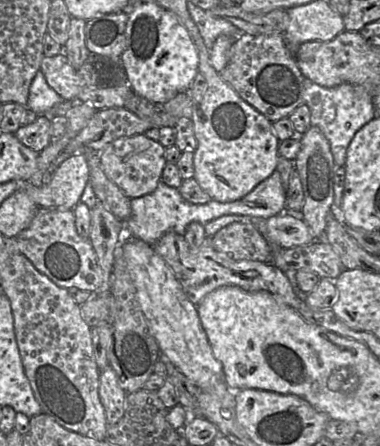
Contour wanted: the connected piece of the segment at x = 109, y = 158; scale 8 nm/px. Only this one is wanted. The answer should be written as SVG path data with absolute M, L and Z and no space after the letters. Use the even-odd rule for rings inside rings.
M136 134L108 144L100 153L100 161L106 176L132 199L150 194L157 188L167 163L164 152L164 146L158 141L149 139L145 134Z

